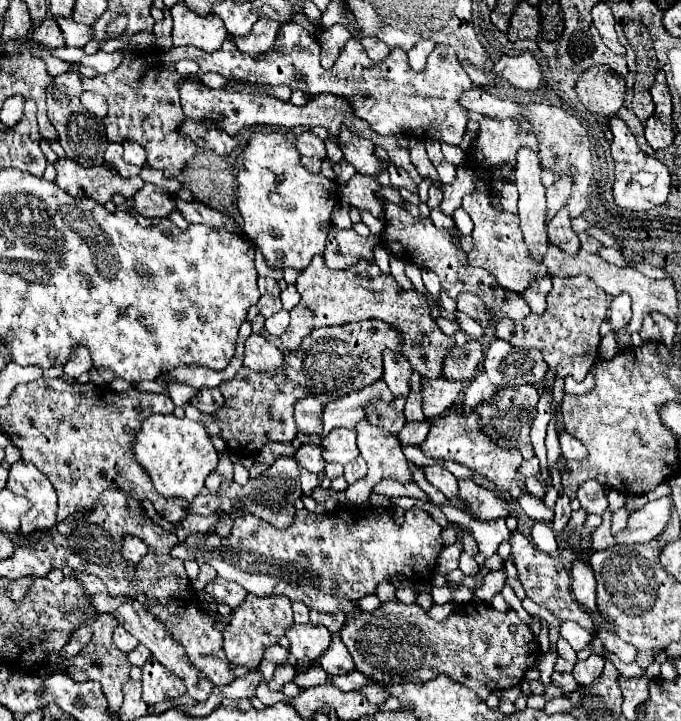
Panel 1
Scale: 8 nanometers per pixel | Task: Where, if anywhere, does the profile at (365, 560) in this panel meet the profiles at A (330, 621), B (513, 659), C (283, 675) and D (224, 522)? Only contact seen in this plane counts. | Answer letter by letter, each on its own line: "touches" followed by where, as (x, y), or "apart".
A: touches (328, 612)
B: touches (354, 614)
C: apart
D: touches (229, 533)

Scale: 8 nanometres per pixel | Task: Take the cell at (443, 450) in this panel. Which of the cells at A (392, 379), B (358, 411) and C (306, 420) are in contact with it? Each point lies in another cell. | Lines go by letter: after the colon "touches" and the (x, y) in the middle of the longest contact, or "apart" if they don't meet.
A: apart
B: apart
C: apart

